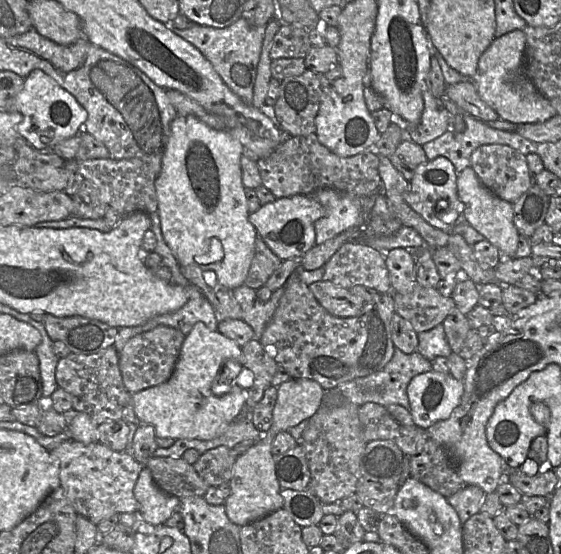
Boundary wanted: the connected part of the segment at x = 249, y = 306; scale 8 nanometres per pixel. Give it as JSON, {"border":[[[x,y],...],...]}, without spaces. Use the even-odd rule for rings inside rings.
{"border":[[[241,285],[230,290],[242,311],[242,320],[245,321],[254,331],[254,338],[260,340],[266,326],[271,321],[285,287],[272,292],[270,299],[262,302],[258,299],[255,289]]]}

